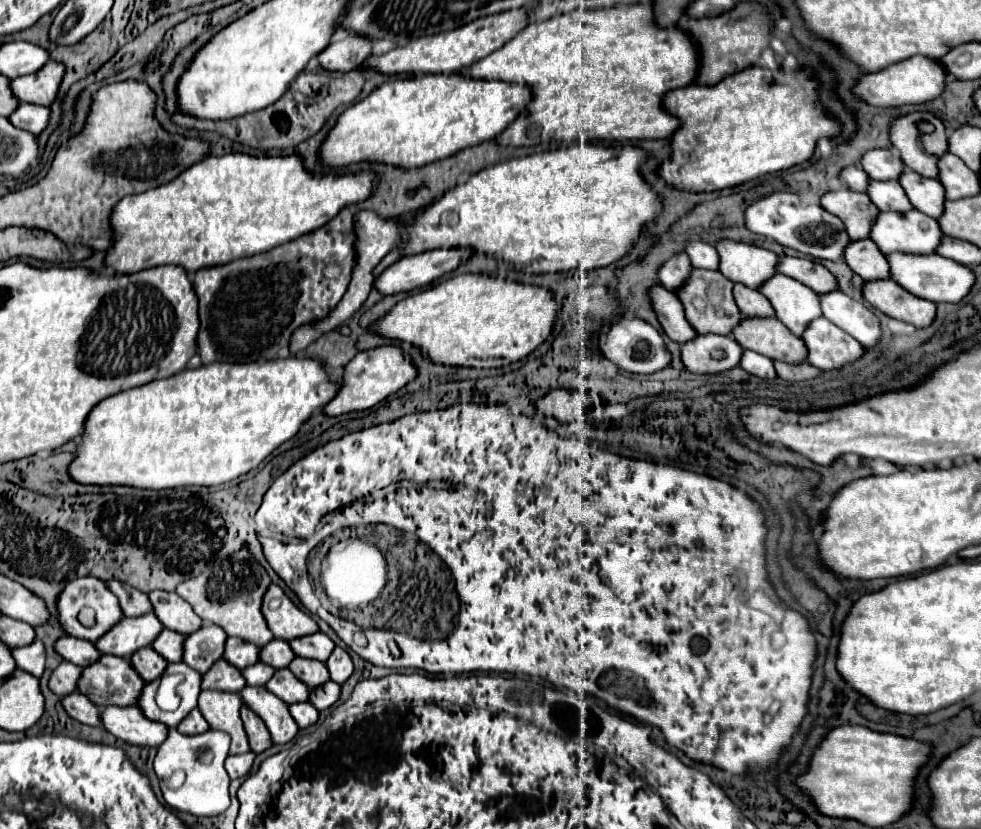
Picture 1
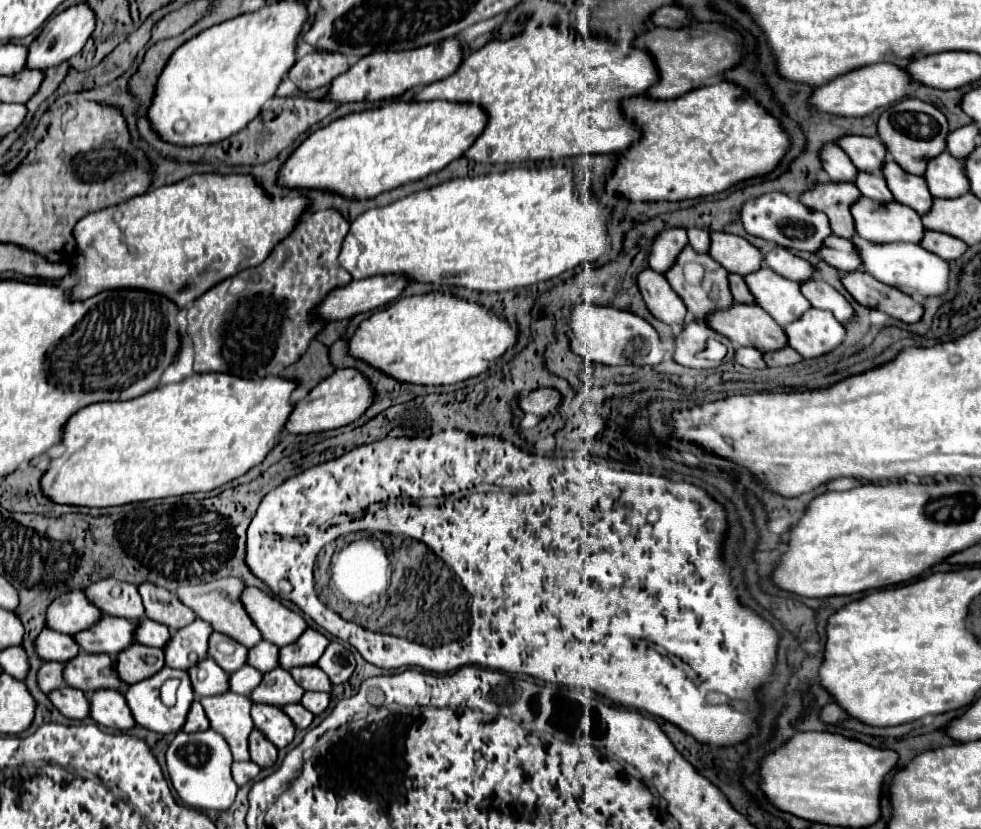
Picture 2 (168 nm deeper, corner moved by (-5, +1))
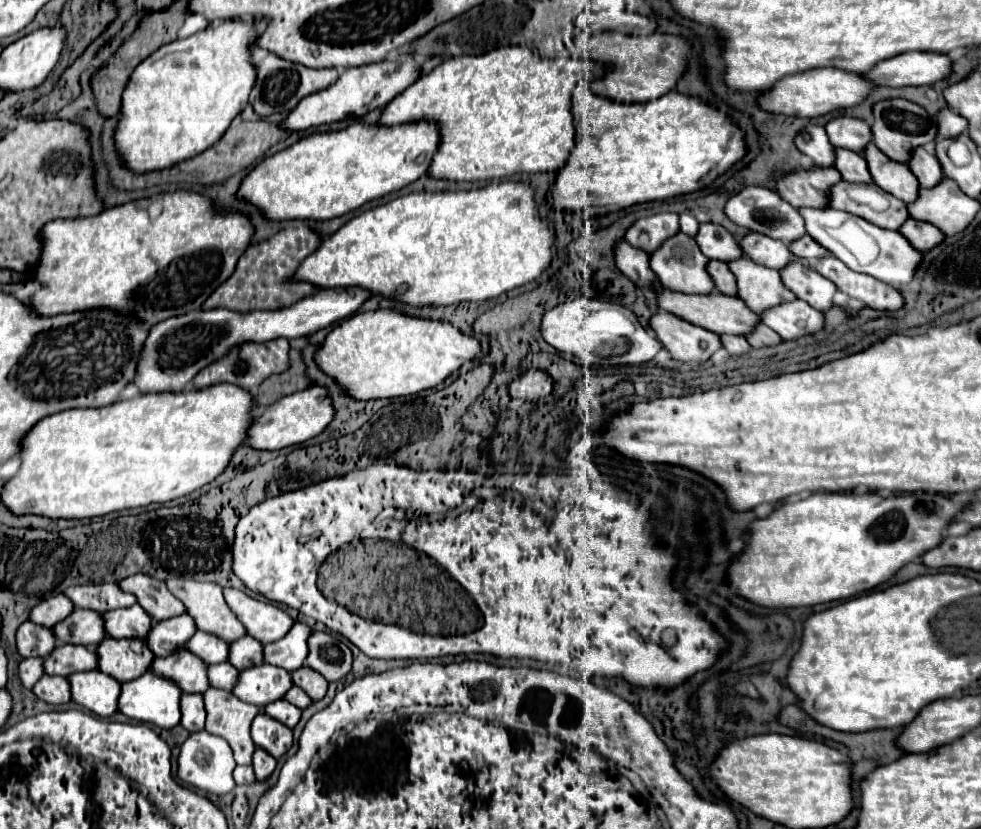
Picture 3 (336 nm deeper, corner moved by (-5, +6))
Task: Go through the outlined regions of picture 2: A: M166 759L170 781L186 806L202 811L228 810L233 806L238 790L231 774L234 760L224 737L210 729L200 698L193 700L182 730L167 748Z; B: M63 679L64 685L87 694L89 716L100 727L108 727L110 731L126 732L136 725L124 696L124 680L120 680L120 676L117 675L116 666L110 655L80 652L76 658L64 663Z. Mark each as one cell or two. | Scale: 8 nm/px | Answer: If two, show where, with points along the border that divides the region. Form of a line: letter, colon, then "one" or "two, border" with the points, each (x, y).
A: two, border (209, 729), (206, 728), (196, 732), (182, 730)
B: two, border (123, 692), (104, 687), (92, 690), (87, 695)

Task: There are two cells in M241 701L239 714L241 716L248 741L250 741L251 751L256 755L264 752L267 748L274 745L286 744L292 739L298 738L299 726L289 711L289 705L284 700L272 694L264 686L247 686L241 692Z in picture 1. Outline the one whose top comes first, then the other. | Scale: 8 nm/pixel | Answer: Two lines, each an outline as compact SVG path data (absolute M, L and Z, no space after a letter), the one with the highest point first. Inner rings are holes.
M247 686L241 692L241 701L264 721L272 745L286 744L298 738L299 726L284 700L264 686Z
M245 703L241 704L239 714L246 730L246 735L248 735L248 741L250 741L251 751L258 755L272 746L268 729L260 716L257 716Z

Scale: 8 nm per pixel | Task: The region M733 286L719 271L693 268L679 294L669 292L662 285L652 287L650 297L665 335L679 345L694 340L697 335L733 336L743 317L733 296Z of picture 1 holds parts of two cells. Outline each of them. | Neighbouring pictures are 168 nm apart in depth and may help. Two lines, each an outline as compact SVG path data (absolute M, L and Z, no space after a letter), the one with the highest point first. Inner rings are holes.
M693 268L691 276L677 296L684 305L686 320L697 335L733 336L734 328L743 317L733 296L733 286L734 283L719 271Z
M662 285L652 287L650 297L655 308L658 321L665 335L679 345L694 340L696 330L686 320L684 305L677 294L669 292Z

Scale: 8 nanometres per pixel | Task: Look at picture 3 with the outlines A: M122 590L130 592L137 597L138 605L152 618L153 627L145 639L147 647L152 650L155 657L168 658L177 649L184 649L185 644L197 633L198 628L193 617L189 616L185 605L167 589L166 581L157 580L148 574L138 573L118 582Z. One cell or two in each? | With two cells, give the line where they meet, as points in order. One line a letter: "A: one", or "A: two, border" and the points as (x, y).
A: two, border (185, 613), (169, 617), (154, 622)

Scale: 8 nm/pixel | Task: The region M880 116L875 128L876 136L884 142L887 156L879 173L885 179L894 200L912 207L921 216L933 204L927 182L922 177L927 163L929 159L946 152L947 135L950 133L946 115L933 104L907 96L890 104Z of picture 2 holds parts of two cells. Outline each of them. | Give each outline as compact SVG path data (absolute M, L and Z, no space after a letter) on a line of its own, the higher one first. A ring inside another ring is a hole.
M907 96L890 104L880 116L875 128L876 136L884 142L887 155L907 173L923 176L929 159L946 152L947 135L950 131L946 115L937 106Z
M889 155L879 173L885 179L895 201L912 207L919 216L929 211L933 197L924 177L907 173Z

